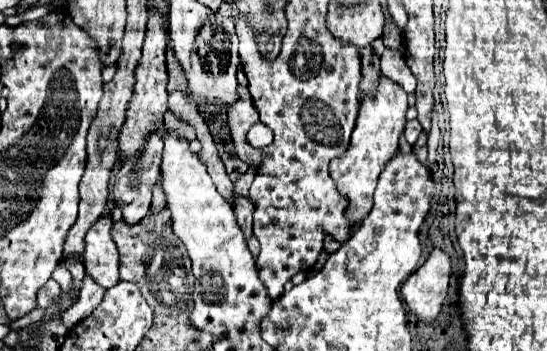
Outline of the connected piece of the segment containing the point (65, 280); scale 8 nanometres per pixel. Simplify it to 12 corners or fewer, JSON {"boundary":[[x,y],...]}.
{"boundary":[[64,262],[56,266],[51,277],[64,292],[70,290],[72,276]]}

